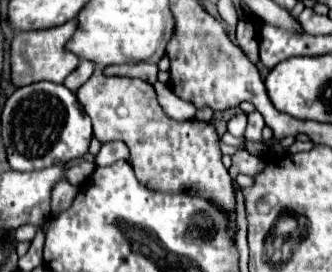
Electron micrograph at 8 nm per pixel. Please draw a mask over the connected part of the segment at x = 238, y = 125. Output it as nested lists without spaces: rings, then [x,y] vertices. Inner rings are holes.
[[[236,113],[236,115],[228,121],[228,131],[230,131],[234,137],[242,137],[242,135],[244,135],[244,129],[246,129],[246,115],[244,115],[244,113]]]

